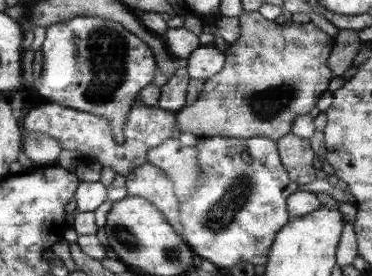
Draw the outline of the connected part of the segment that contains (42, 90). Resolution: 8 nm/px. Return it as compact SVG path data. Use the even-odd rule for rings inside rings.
M80 16L49 25L40 49L42 71L34 93L51 103L105 117L113 137L123 142L125 123L138 91L154 79L157 61L149 44L120 22Z

